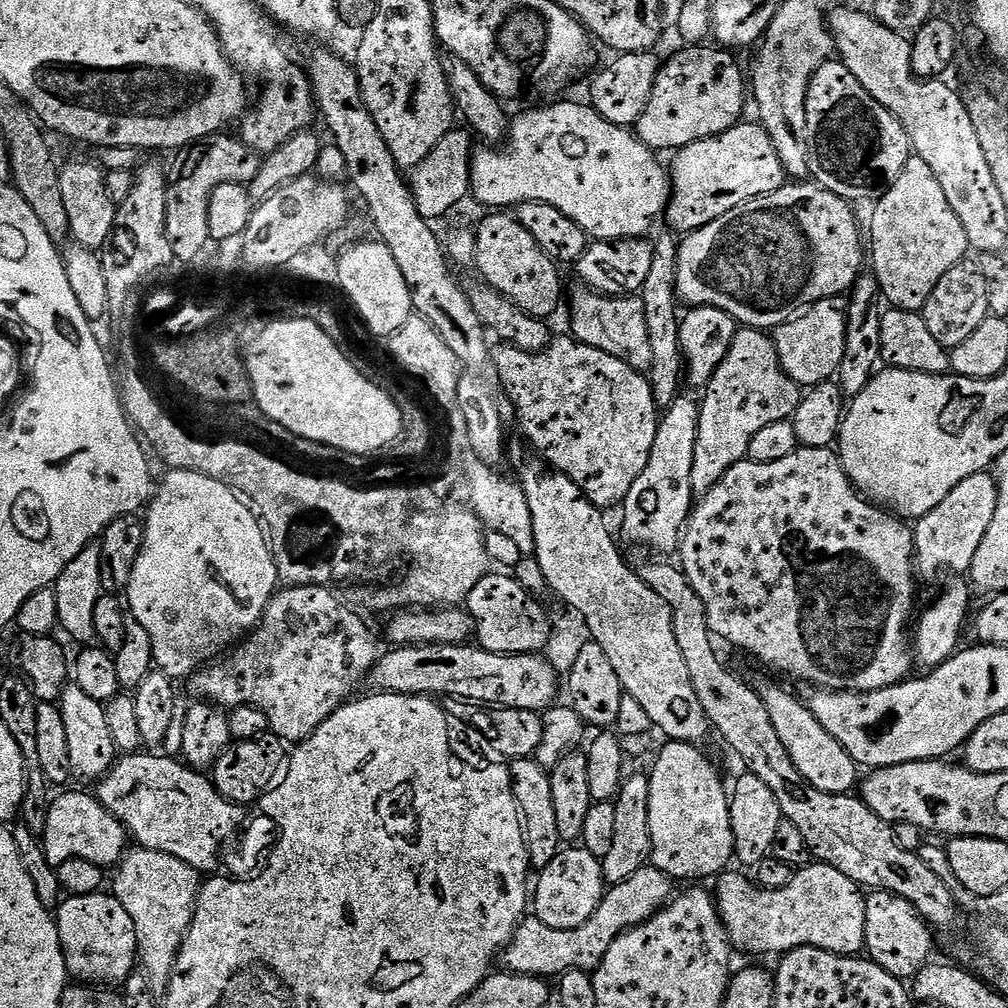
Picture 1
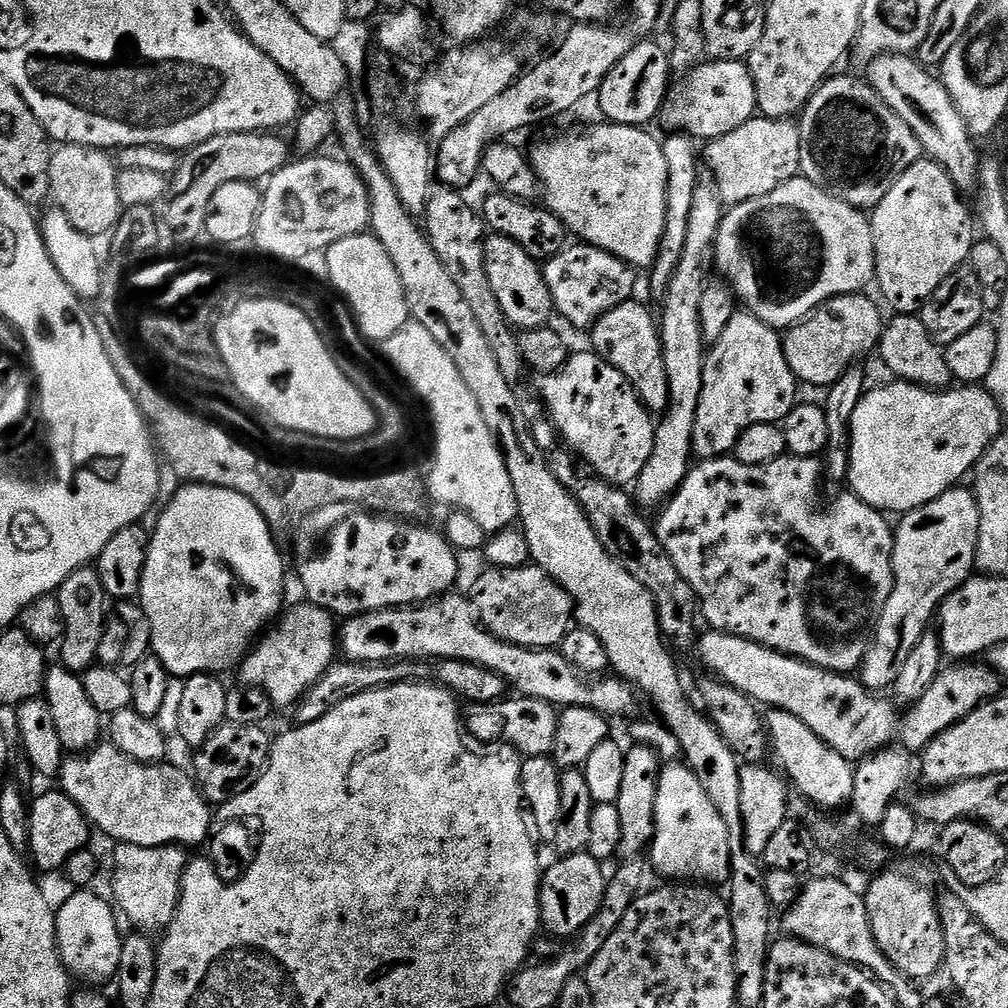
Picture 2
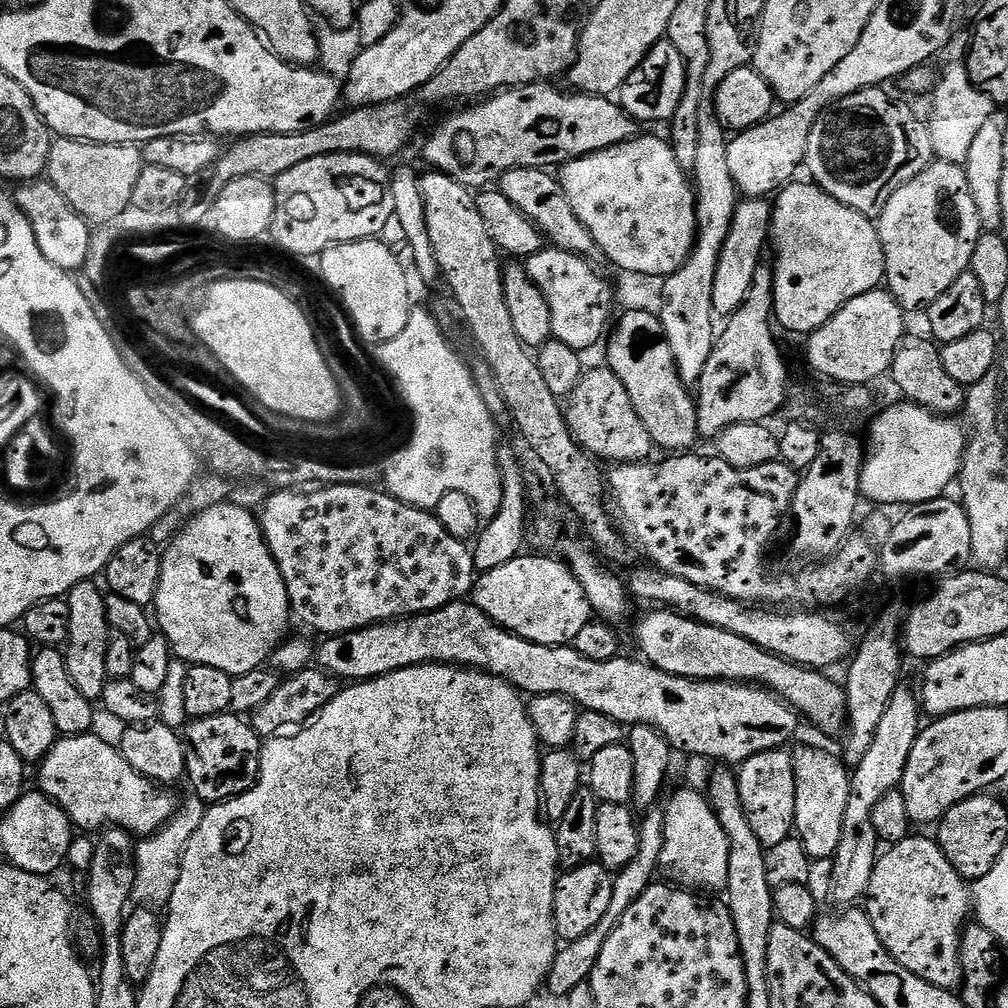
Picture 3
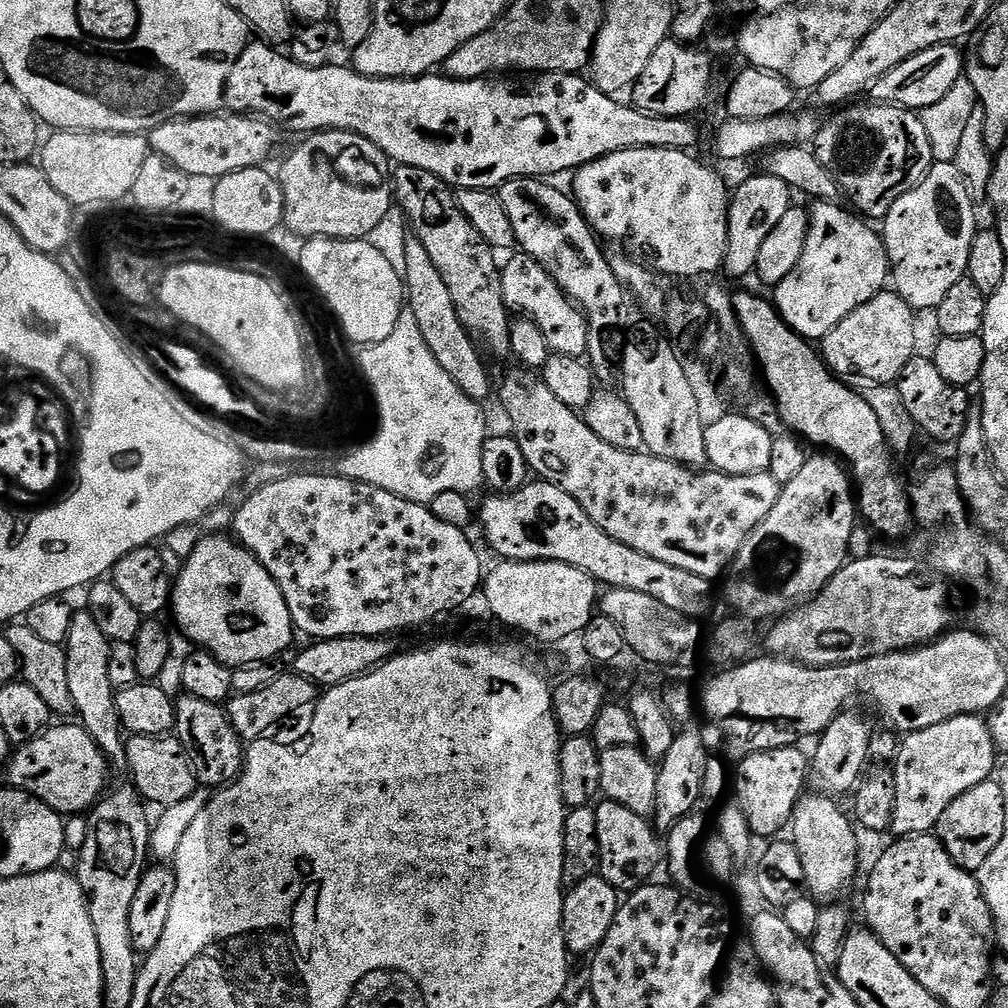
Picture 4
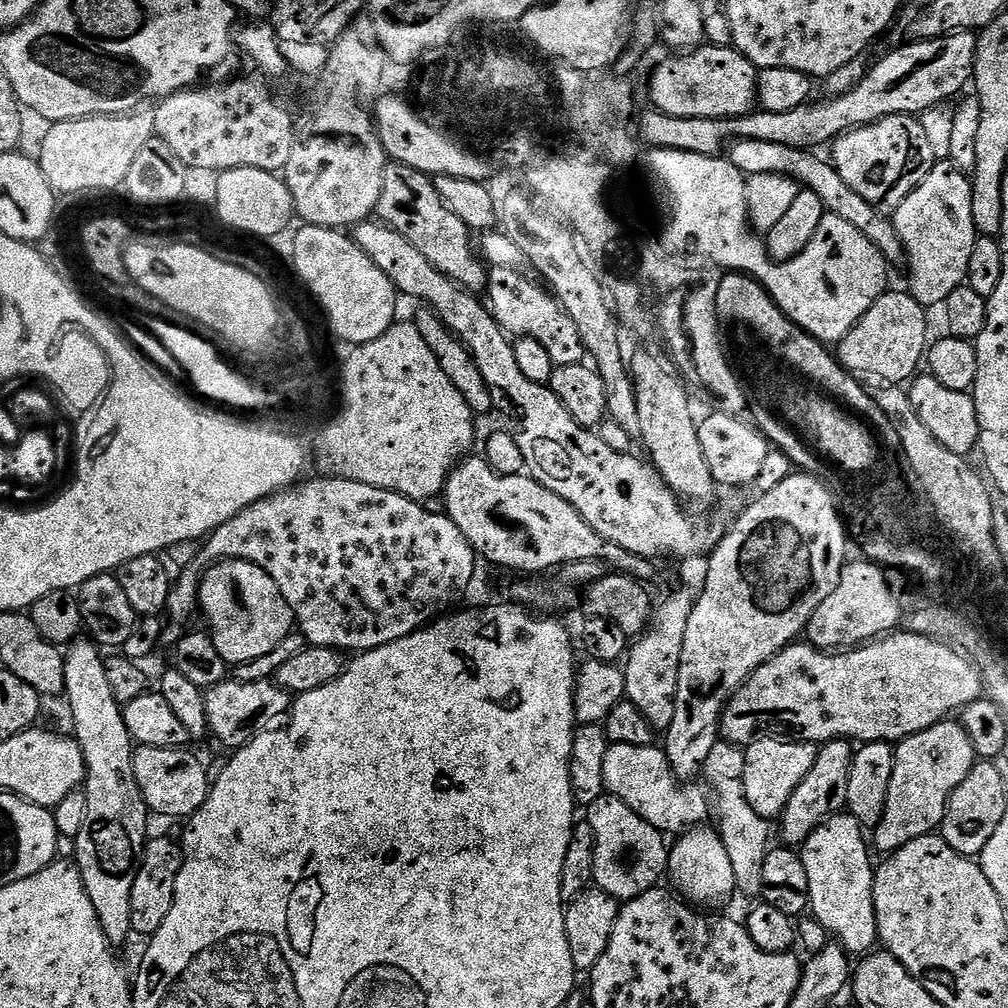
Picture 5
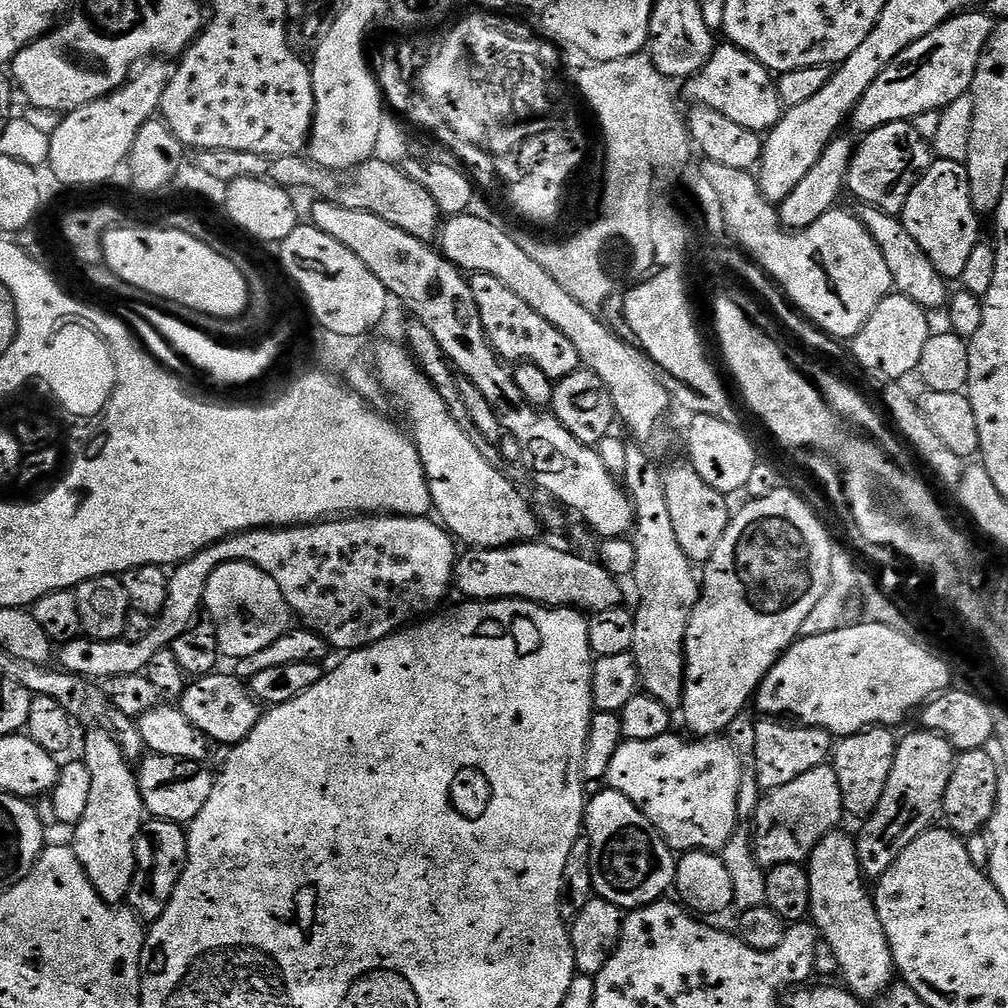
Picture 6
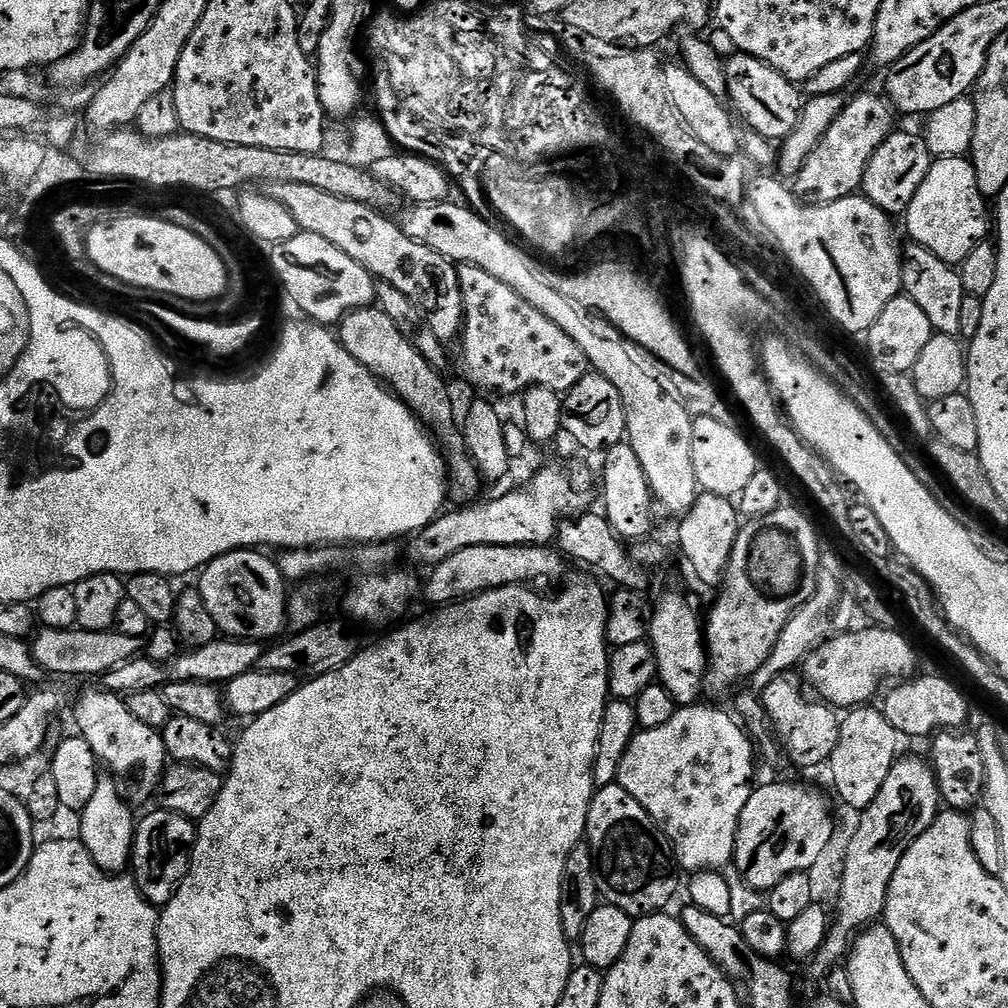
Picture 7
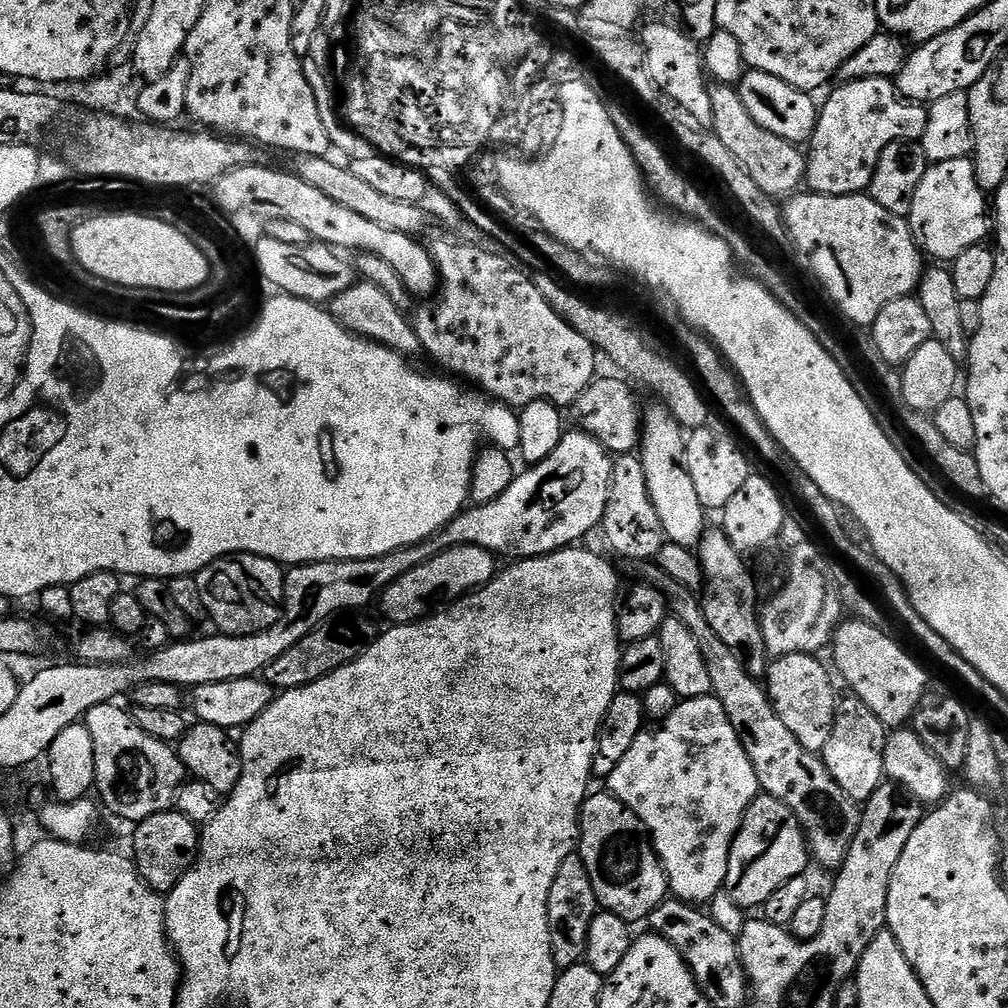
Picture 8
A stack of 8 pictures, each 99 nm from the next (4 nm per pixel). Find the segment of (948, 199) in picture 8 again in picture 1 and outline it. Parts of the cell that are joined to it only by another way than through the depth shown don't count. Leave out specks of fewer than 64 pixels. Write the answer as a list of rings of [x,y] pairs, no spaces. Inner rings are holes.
[[[915,155],[873,208],[876,209],[872,212],[870,268],[872,264],[871,271],[880,283],[883,299],[907,312],[920,312],[942,274],[969,255],[966,230],[962,230],[958,214],[950,210],[950,202],[946,202],[934,170]]]

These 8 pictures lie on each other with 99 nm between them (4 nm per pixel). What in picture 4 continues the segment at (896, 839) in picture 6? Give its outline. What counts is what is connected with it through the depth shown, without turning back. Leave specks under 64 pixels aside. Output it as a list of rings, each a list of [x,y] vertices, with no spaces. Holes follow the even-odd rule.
[[[979,715],[955,716],[946,722],[938,722],[938,726],[930,726],[926,730],[909,732],[903,737],[900,749],[895,749],[896,764],[892,768],[896,789],[894,790],[894,818],[890,829],[896,838],[905,836],[922,836],[931,833],[936,824],[946,814],[946,806],[954,802],[966,790],[978,786],[989,779],[997,771],[998,753],[987,723]]]

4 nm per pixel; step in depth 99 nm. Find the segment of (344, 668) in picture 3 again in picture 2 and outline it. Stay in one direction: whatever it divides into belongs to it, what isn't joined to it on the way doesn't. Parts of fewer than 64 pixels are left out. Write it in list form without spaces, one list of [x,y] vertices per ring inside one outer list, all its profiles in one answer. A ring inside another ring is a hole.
[[[449,590],[423,604],[404,604],[400,608],[383,608],[347,617],[342,624],[338,648],[347,659],[363,664],[390,664],[397,660],[470,662],[499,673],[511,687],[513,684],[520,691],[517,693],[521,697],[545,700],[561,709],[582,706],[615,718],[636,708],[637,693],[627,680],[608,674],[597,679],[597,684],[588,684],[589,677],[580,672],[563,651],[523,648],[498,639],[482,622],[473,600],[467,595],[459,596],[456,590]]]

